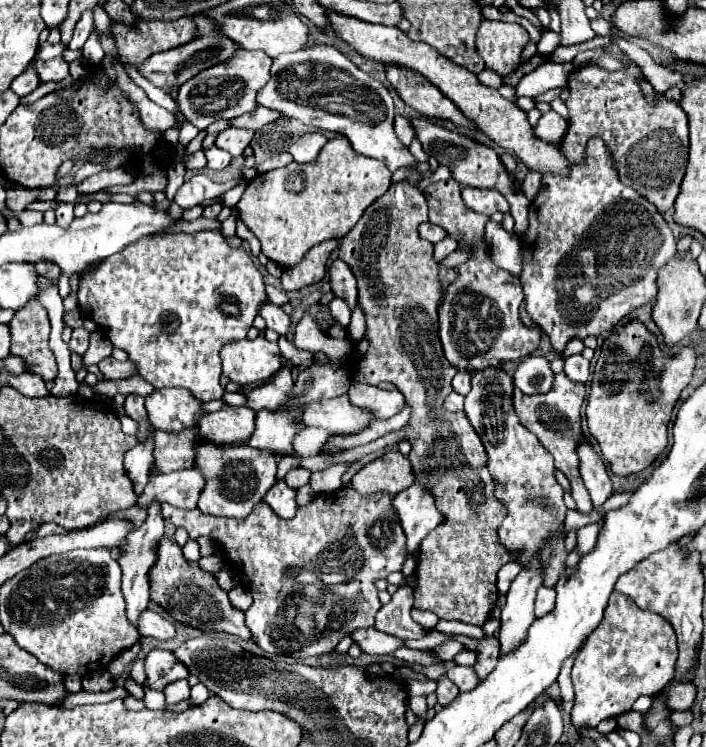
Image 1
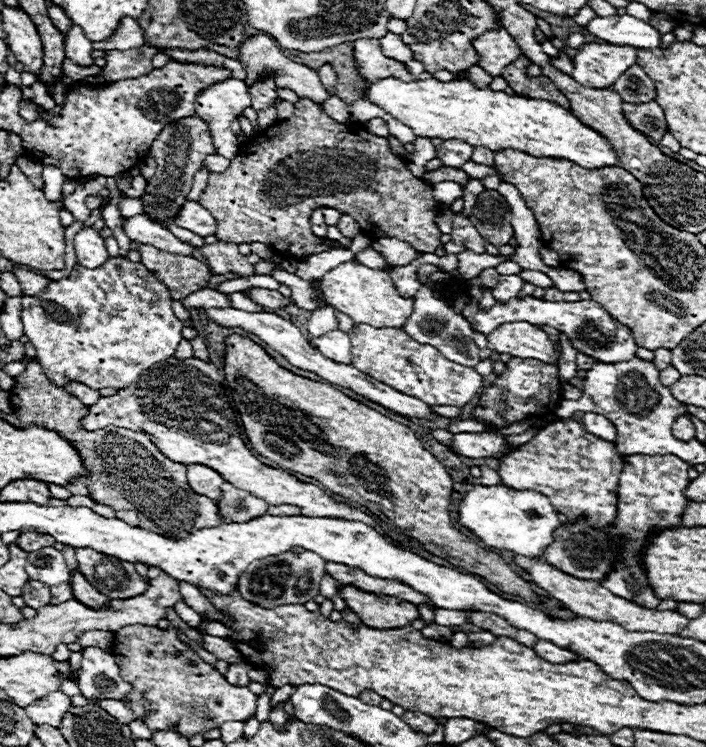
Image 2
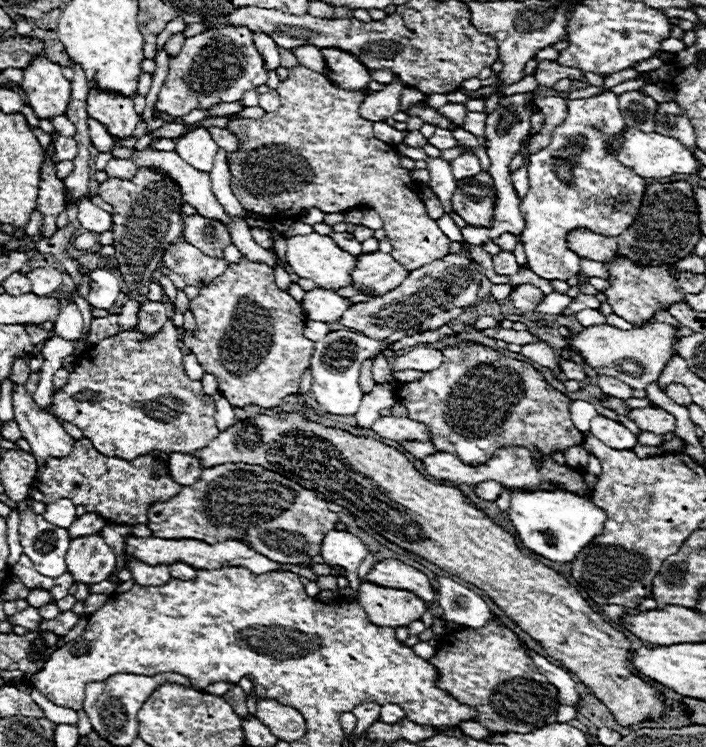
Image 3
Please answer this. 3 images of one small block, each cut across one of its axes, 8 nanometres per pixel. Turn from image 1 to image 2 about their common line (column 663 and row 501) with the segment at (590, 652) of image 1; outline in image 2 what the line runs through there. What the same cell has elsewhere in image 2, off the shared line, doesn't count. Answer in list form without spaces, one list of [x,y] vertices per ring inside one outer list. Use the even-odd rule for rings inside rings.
[[[634,454],[624,458],[620,482],[618,482],[618,514],[616,520],[608,526],[610,536],[620,546],[614,570],[606,574],[602,580],[602,586],[606,586],[612,594],[618,594],[620,598],[636,602],[640,606],[658,606],[660,599],[656,598],[646,570],[642,566],[642,550],[650,542],[650,534],[654,530],[664,528],[678,528],[682,526],[682,516],[688,504],[688,498],[684,496],[684,490],[688,488],[688,462],[680,460],[674,454],[664,456],[644,456]]]

